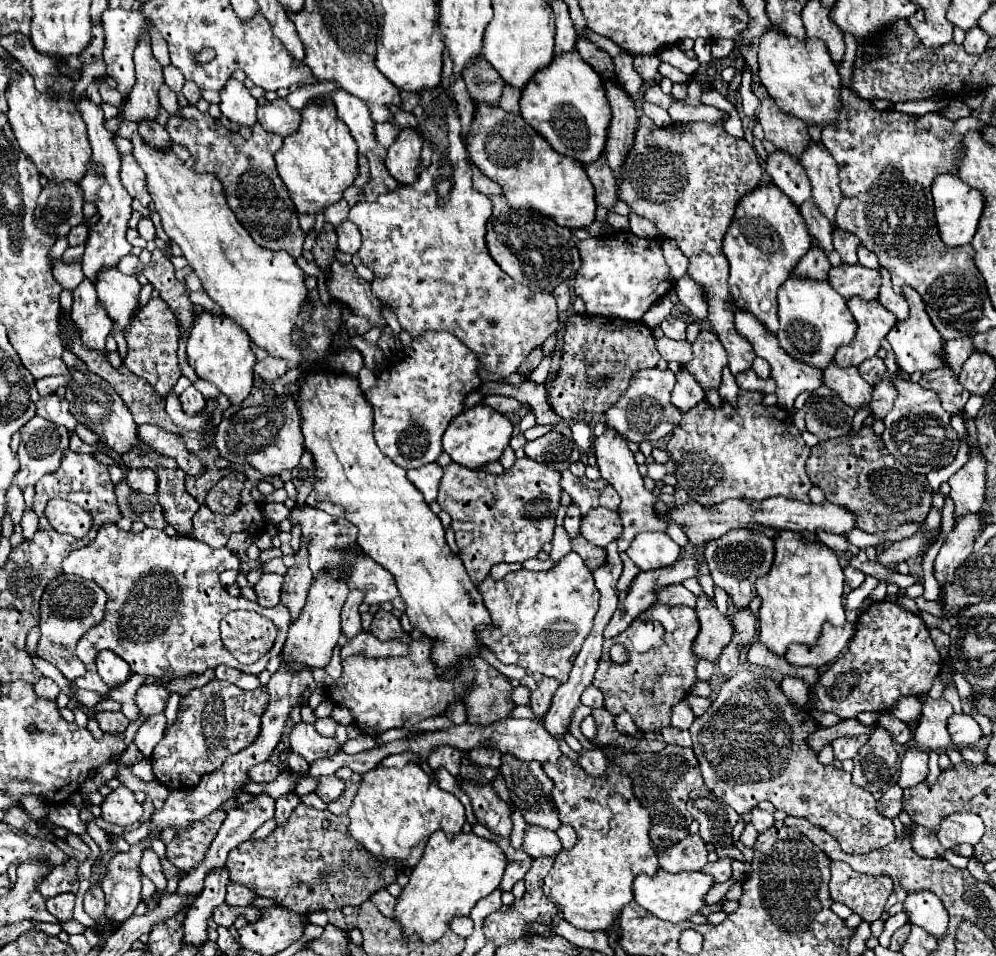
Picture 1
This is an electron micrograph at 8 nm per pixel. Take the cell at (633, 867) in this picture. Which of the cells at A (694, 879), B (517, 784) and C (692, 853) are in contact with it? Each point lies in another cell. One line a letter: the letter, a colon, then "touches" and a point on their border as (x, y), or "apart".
A: touches (637, 876)
B: touches (551, 793)
C: touches (658, 861)

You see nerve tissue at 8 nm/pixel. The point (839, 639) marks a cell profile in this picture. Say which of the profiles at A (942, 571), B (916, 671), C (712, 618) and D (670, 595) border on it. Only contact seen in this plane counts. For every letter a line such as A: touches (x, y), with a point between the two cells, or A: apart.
A: apart
B: touches (843, 650)
C: apart
D: apart

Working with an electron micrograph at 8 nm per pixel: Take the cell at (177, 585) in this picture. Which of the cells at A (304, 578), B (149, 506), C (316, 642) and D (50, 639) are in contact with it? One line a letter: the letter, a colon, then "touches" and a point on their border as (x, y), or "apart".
A: touches (287, 609)
B: touches (153, 527)
C: touches (285, 638)
D: touches (104, 611)

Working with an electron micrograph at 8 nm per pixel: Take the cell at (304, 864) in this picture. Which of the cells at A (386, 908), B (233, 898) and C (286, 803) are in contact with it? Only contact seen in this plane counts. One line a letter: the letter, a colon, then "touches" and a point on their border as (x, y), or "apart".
A: touches (375, 891)
B: touches (244, 885)
C: touches (289, 816)

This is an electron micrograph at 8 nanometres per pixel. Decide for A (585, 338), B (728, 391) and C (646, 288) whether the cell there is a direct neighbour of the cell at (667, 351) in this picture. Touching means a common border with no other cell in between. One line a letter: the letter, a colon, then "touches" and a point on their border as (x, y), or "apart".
A: touches (656, 348)
B: apart
C: apart

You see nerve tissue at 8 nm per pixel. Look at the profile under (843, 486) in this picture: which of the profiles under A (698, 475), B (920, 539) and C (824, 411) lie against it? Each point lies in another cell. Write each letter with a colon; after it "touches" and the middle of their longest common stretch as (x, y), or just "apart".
A: touches (806, 469)
B: touches (927, 516)
C: touches (831, 438)

